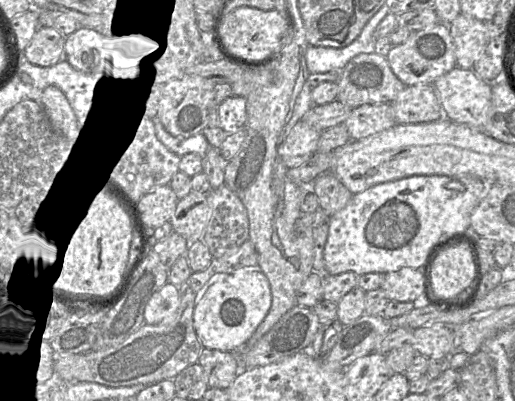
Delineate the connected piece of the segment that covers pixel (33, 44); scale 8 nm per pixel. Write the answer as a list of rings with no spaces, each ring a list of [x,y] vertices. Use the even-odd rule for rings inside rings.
[[[40,26],[24,49],[23,58],[35,66],[53,66],[64,59],[65,39],[54,27]]]

